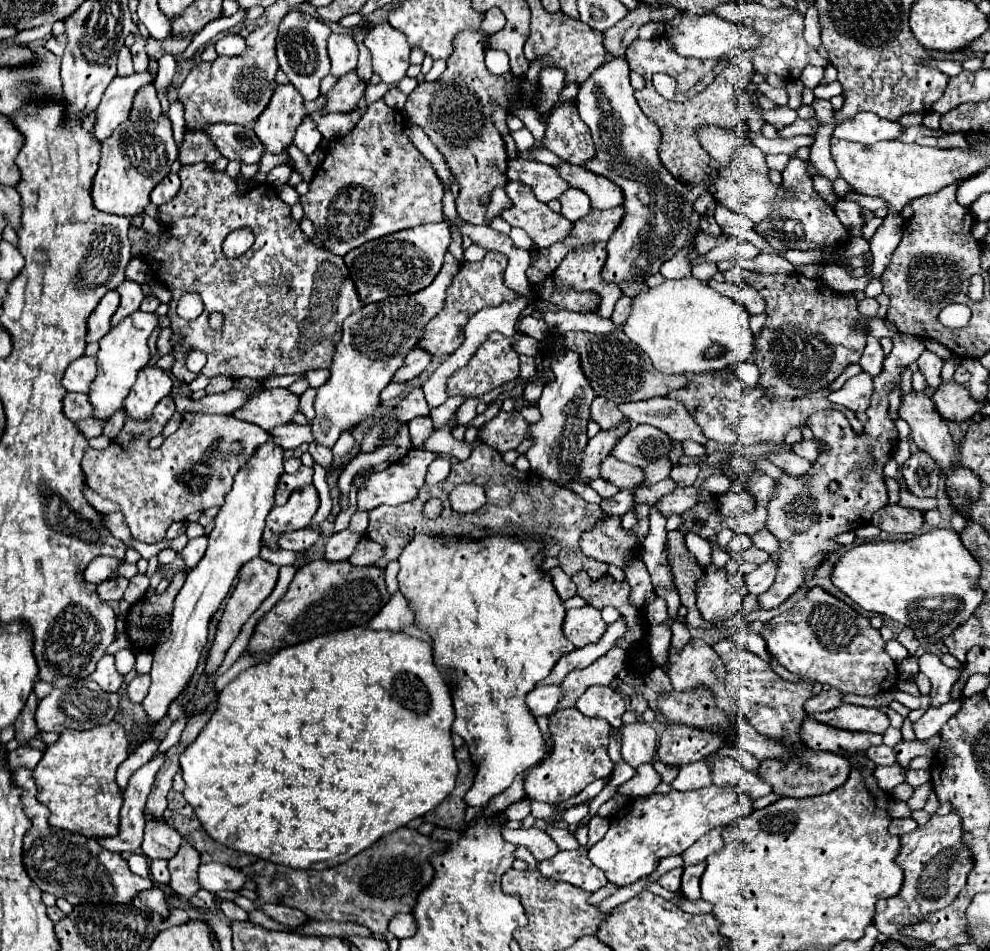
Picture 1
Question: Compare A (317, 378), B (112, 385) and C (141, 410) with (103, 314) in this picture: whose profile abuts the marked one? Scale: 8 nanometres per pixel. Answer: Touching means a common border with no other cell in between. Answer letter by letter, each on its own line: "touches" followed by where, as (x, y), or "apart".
A: apart
B: touches (105, 334)
C: apart

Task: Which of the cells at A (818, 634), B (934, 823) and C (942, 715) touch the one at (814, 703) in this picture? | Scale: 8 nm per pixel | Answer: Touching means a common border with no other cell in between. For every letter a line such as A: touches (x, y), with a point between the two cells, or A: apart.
A: touches (838, 689)
B: apart
C: apart

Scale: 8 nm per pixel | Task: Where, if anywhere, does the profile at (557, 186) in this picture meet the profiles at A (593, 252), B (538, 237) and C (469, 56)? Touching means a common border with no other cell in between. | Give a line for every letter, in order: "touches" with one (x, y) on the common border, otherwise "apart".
A: apart
B: touches (530, 188)
C: touches (506, 170)

